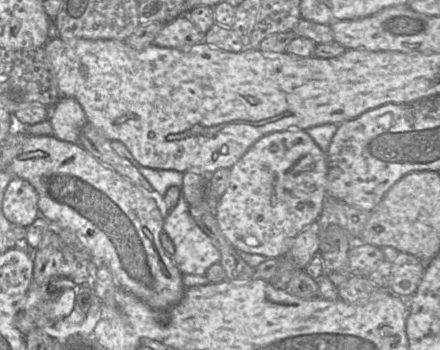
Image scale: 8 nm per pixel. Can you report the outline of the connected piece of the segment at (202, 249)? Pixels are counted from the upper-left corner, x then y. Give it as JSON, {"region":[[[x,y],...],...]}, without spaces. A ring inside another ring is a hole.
{"region":[[[181,196],[177,205],[166,213],[163,230],[175,246],[173,261],[180,272],[182,274],[203,276],[211,265],[220,263],[221,255],[212,239],[205,234],[190,215],[189,208],[190,205]]]}

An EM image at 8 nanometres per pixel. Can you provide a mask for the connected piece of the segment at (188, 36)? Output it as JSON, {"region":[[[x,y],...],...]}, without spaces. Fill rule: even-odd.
{"region":[[[181,15],[164,24],[153,44],[160,47],[187,49],[203,43],[204,35],[187,15]]]}

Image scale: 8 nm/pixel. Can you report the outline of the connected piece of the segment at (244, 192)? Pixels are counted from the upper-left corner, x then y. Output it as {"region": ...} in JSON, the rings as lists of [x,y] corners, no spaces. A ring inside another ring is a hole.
{"region":[[[286,130],[257,140],[230,168],[228,187],[214,212],[221,233],[238,252],[277,258],[288,252],[304,228],[317,221],[327,196],[326,153],[305,130]]]}

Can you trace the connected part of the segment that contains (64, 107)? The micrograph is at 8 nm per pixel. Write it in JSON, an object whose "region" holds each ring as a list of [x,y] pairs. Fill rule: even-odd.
{"region":[[[63,96],[51,108],[49,120],[53,128],[52,136],[73,144],[79,144],[80,131],[88,122],[79,102],[73,97]]]}

